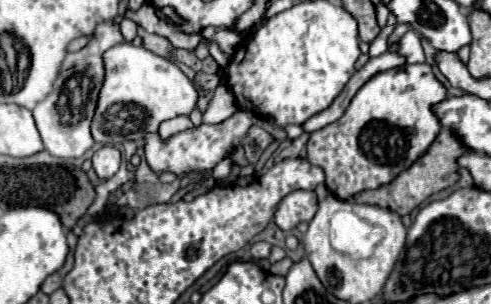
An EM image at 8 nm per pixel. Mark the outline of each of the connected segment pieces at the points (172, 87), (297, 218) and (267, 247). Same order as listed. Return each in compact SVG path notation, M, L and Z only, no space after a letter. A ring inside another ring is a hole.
M129 42L105 52L105 82L93 116L93 138L99 144L145 144L145 136L159 130L159 124L177 116L189 116L199 102L199 90L187 74L169 58Z
M295 190L287 194L277 212L275 212L275 222L281 230L291 230L299 222L309 222L317 212L317 194L307 192L307 190Z
M255 242L251 246L251 256L255 260L263 260L263 258L269 258L269 252L271 252L271 244L269 242Z

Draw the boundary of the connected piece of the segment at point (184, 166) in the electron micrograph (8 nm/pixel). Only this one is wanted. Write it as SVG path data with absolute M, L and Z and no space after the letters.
M241 110L241 112L235 112L229 120L225 120L219 126L201 124L199 128L193 128L189 132L171 136L167 142L163 142L159 138L159 134L153 134L153 136L147 136L145 156L147 156L149 166L157 172L171 170L175 174L185 174L191 170L211 170L227 152L233 150L233 146L237 146L245 138L249 126L253 126L253 124L255 124L255 114Z

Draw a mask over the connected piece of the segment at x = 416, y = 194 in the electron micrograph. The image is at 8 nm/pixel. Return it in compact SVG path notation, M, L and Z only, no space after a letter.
M443 128L437 136L437 140L431 144L429 152L425 156L421 156L421 160L417 160L417 164L413 164L413 168L401 172L401 176L397 176L397 180L393 180L393 184L387 184L385 188L377 188L373 192L361 192L355 196L355 200L359 204L377 204L381 208L393 210L399 216L411 214L415 208L421 206L421 202L425 202L431 194L441 192L449 186L453 186L459 180L459 164L457 160L465 154L465 152L473 152L469 150L459 136L455 136L453 130Z

